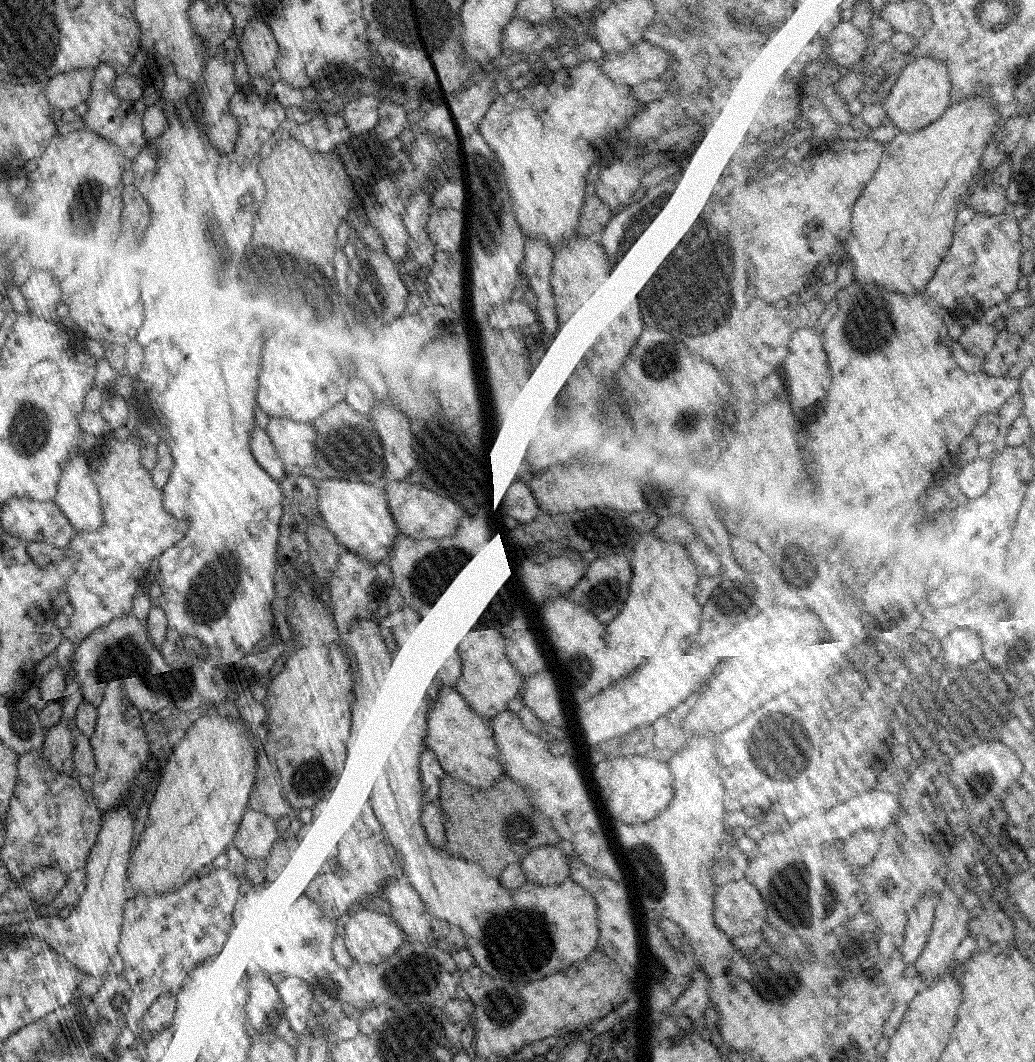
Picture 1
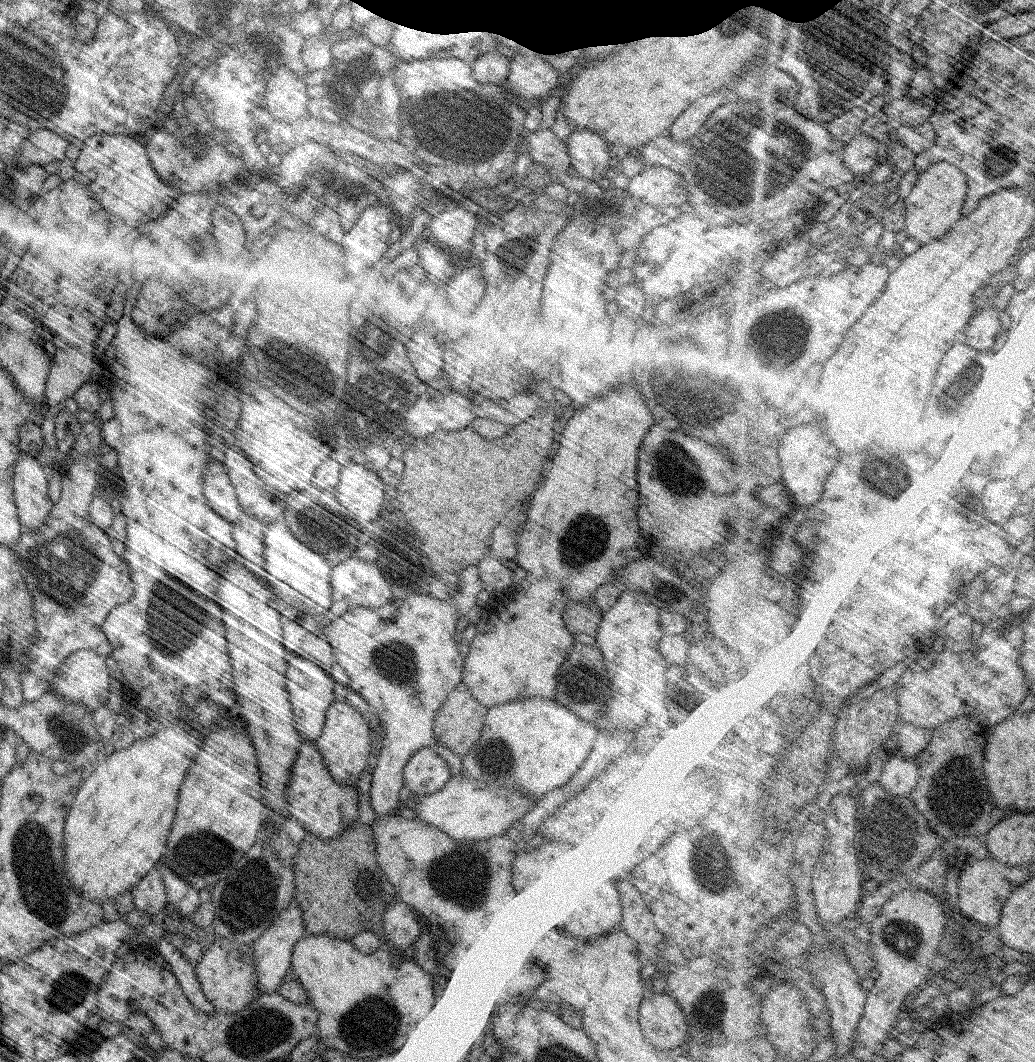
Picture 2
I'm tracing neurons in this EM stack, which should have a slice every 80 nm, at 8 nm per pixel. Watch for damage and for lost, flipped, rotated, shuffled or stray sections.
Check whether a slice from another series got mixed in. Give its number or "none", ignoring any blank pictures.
none

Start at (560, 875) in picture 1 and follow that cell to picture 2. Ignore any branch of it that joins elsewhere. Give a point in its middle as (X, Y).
(401, 924)

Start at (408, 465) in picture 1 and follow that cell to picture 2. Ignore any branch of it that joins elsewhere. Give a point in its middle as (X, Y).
(359, 490)

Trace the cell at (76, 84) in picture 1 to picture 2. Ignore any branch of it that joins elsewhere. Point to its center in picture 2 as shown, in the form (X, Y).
(40, 147)

